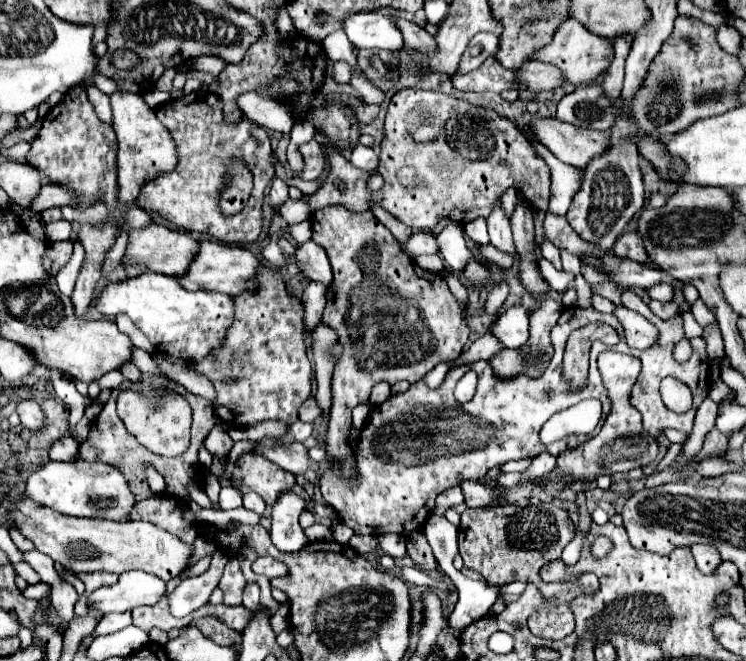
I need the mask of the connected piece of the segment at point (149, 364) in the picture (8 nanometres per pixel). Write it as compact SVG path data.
M138 349L134 351L134 365L142 371L142 373L150 373L150 375L164 375L158 365L152 361L152 357L144 351L144 349Z

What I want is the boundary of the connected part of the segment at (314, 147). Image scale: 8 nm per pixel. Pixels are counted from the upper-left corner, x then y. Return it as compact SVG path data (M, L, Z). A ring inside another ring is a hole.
M308 141L308 143L304 143L304 145L300 147L300 153L304 155L304 161L306 161L302 179L308 179L308 181L318 179L320 173L324 171L324 165L326 165L320 143L316 143L316 141Z

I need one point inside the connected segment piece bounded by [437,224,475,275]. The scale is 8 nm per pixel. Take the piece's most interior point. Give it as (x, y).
(453, 249)

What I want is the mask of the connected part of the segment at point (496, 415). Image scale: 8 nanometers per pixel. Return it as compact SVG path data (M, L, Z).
M566 307L566 309L562 311L562 315L560 315L558 323L556 323L556 325L554 325L554 329L552 329L554 357L552 357L550 367L544 371L544 375L542 375L542 377L538 377L538 379L530 379L530 377L520 375L520 377L514 377L514 379L508 379L508 381L506 381L506 379L498 379L498 375L494 375L494 371L492 371L492 367L488 365L488 361L476 361L476 363L474 363L474 369L476 369L476 373L478 375L476 395L474 395L474 399L472 399L470 403L466 403L466 405L458 405L458 401L456 401L456 399L454 399L454 395L452 395L452 393L454 393L454 385L456 385L456 381L458 381L458 379L464 375L464 371L468 369L468 367L458 367L458 369L450 371L450 373L446 375L444 383L442 383L440 387L436 387L436 389L428 389L422 381L418 381L416 385L410 385L410 389L408 389L406 393L394 395L394 397L390 397L386 403L382 403L382 405L374 407L374 411L372 411L372 415L370 415L368 423L364 425L362 433L360 433L358 445L356 445L356 449L352 451L352 457L354 457L354 461L356 461L356 469L358 469L358 473L356 473L356 481L354 481L354 483L348 483L346 479L342 479L342 475L330 475L330 463L328 463L328 467L324 469L324 473L322 473L322 477L320 477L320 491L322 491L324 499L326 499L326 503L328 503L328 505L332 505L332 507L336 509L338 519L340 519L344 525L352 527L356 535L374 535L374 537L378 537L378 535L384 535L384 533L396 533L396 535L410 537L414 531L422 531L422 525L426 523L426 519L428 519L430 511L436 507L436 497L438 497L442 491L446 491L448 487L460 485L460 481L462 481L462 479L482 481L482 479L484 479L484 475L486 475L490 469L500 467L500 465L502 465L502 463L506 463L506 461L512 461L512 459L526 459L526 457L534 459L534 457L536 457L540 451L544 451L544 449L546 449L546 451L550 451L552 455L560 455L562 451L566 451L566 449L570 447L570 443L572 443L572 447L576 447L578 443L582 443L584 439L588 439L588 437L584 437L584 435L574 435L574 437L568 437L568 439L556 441L556 443L552 443L552 445L544 445L544 443L540 441L540 429L542 429L542 425L544 425L544 423L546 423L546 421L548 421L554 413L558 413L558 411L562 411L562 409L568 409L570 405L574 405L574 403L582 401L582 395L586 393L586 389L584 389L584 391L580 391L580 393L570 393L570 391L568 391L568 383L566 383L566 379L562 377L562 357L564 357L564 345L566 345L568 335L570 335L574 329L584 327L584 325L588 325L588 323L608 323L608 325L610 325L610 327L614 327L618 333L622 333L622 327L620 327L618 319L616 319L614 315L610 315L610 313L600 313L600 311L596 311L596 309L582 309L582 307Z

